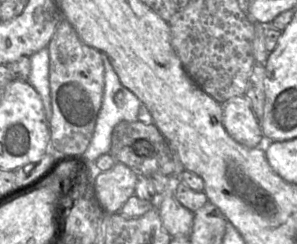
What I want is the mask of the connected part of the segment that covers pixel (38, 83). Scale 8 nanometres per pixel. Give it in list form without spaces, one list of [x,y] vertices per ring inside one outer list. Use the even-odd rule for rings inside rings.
[[[48,46],[41,49],[40,51],[36,52],[32,56],[30,56],[30,65],[31,65],[31,71],[29,74],[28,82],[34,87],[34,89],[37,91],[39,94],[42,104],[43,104],[43,109],[44,109],[44,114],[48,123],[49,127],[49,122],[51,120],[52,116],[52,108],[51,108],[51,96],[50,96],[50,85],[49,85],[49,50]]]

